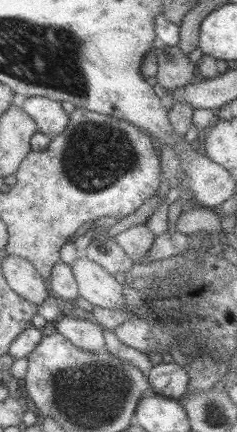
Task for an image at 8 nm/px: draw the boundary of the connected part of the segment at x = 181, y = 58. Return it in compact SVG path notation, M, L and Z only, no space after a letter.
M159 43L155 52L158 62L156 78L163 88L172 91L191 83L196 64L187 54L183 54L183 50L178 45L165 46Z

